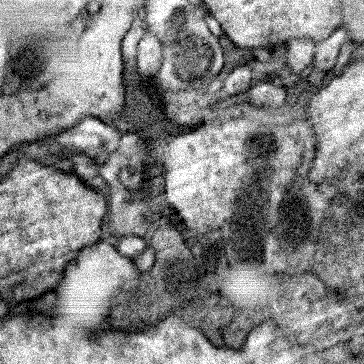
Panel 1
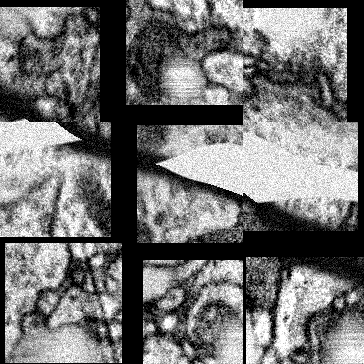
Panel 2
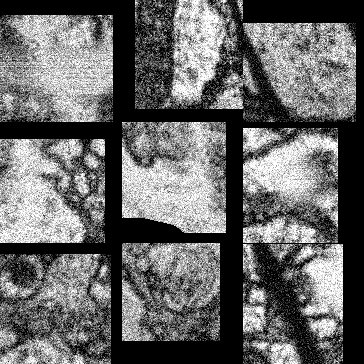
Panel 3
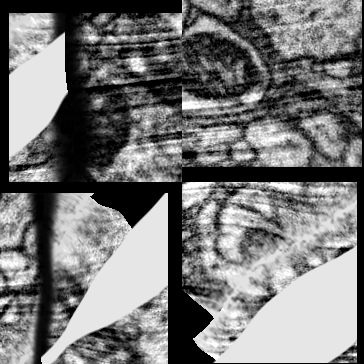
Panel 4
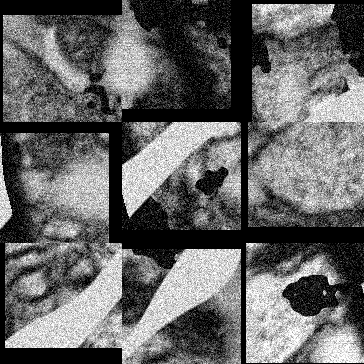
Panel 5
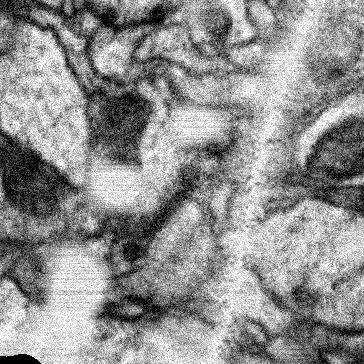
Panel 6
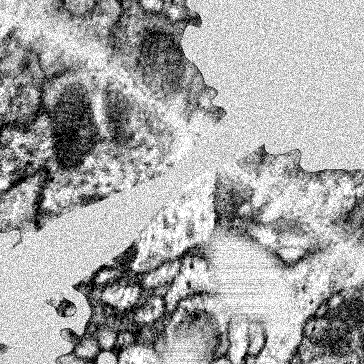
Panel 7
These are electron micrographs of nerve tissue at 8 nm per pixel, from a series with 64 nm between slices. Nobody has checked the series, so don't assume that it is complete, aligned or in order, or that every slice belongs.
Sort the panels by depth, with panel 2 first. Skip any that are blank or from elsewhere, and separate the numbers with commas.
2, 7, 1, 3, 5, 6, 4

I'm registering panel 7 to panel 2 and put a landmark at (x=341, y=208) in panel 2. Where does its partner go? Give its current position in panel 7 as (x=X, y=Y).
(x=357, y=193)

